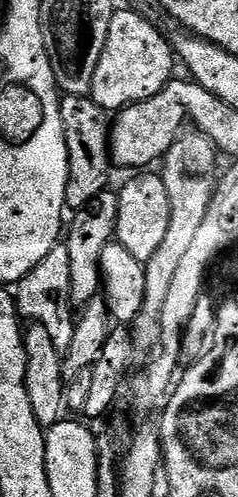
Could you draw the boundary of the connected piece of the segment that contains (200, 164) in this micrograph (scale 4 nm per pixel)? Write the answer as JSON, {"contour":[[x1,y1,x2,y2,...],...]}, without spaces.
{"contour":[[196,128,186,129,178,134,169,151,165,153,159,173,167,188,171,220,167,224,167,236,163,236,163,244,159,244,159,252,155,252,155,256,151,256,151,260,144,263,147,282,145,299,139,316,131,324,133,348,138,355,148,355,157,345,161,331,163,300,167,300,171,279,175,277,175,268,179,268,183,255,191,248,193,237,203,224,203,216,207,216,207,208,213,199,214,190,217,189,217,158,219,159,219,151,216,144]]}

